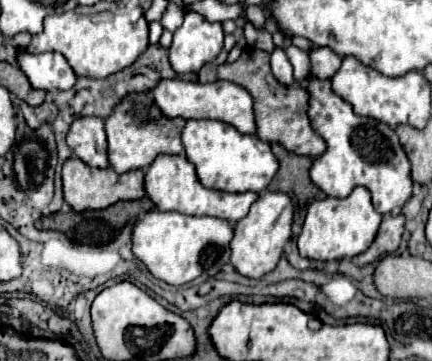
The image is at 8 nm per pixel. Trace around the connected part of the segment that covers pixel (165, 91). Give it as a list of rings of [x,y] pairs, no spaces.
[[[161,80],[153,90],[153,98],[155,98],[155,104],[169,118],[175,118],[175,116],[181,116],[185,120],[211,118],[211,120],[227,122],[245,134],[257,132],[255,112],[253,112],[253,96],[249,96],[247,88],[241,88],[239,84],[233,84],[229,80],[217,80],[211,84],[185,82],[185,80]]]

